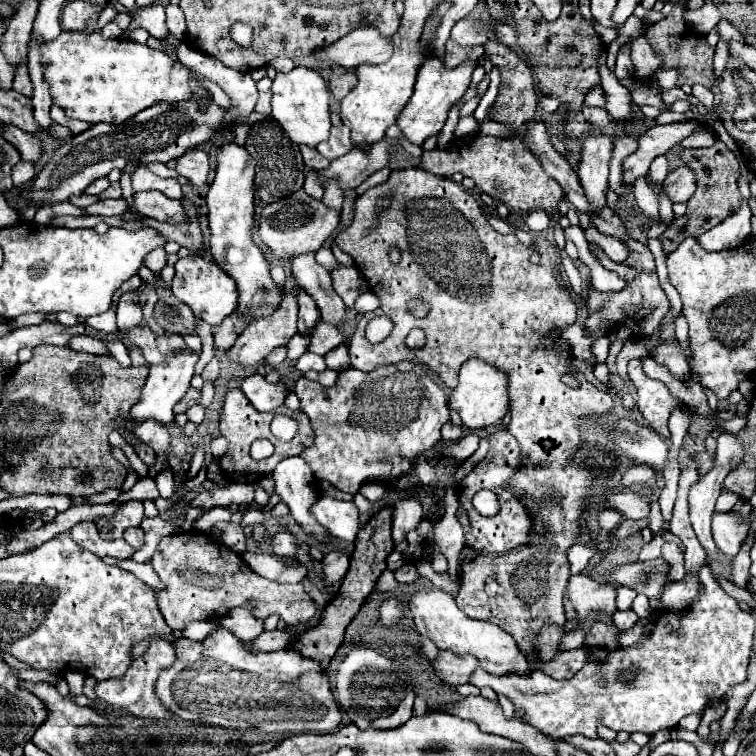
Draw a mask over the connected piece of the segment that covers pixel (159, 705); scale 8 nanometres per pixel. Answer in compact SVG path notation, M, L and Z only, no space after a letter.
M154 639L150 643L150 647L144 651L144 655L140 655L138 659L132 661L132 665L128 667L128 673L122 679L100 681L100 683L96 683L94 693L98 695L100 701L104 701L104 703L108 703L116 709L122 709L122 711L126 711L134 717L140 717L140 719L168 719L168 717L172 717L172 713L164 707L164 703L156 695L156 679L164 669L172 667L174 661L176 661L176 653L174 653L172 641Z

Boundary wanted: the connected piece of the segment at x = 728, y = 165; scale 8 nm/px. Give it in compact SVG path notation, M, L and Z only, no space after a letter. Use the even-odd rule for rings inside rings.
M720 139L712 147L706 147L706 149L684 149L680 153L680 157L686 165L692 165L692 169L696 171L696 191L687 202L686 213L675 219L660 237L666 253L676 249L676 245L680 241L684 241L686 237L700 235L700 233L712 229L714 225L722 223L728 215L736 213L738 201L742 197L738 191L738 183L736 183L740 177L738 161L736 161L734 153ZM708 217L710 217L710 221L708 221Z

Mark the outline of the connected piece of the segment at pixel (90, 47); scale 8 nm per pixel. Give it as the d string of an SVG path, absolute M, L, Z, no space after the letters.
M62 31L52 45L44 45L44 61L48 61L48 83L52 85L52 99L54 105L60 105L68 117L80 119L86 123L124 123L126 119L134 117L142 109L166 101L166 103L180 103L186 101L192 93L200 93L202 97L210 97L210 93L190 77L190 71L176 59L168 57L162 51L150 49L148 45L134 43L130 39L102 39L100 33L68 33Z

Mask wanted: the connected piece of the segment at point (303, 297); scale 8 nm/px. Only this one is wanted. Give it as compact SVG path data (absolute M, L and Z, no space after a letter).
M304 291L298 293L300 297L300 313L298 313L298 333L308 337L310 331L314 329L314 325L320 319L320 311L316 307L316 303L312 301L312 297L308 297Z

